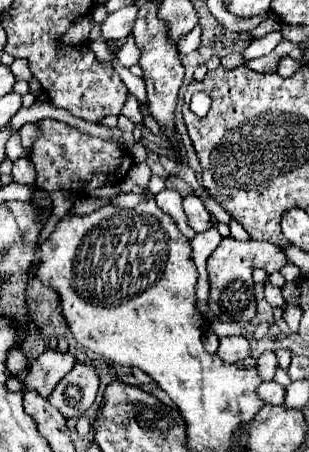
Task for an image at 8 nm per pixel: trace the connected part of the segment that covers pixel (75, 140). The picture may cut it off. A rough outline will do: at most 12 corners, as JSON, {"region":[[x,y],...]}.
{"region":[[40,120],[36,186],[94,192],[132,168],[120,144]]}

